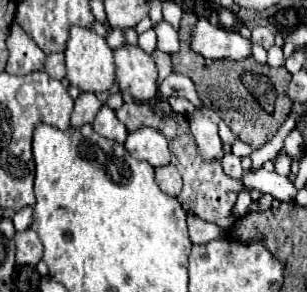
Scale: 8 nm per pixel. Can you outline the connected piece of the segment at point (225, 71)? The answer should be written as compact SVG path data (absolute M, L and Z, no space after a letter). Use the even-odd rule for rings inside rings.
M181 48L181 54L179 54L179 56L173 56L173 58L175 58L179 64L183 64L183 72L195 82L197 94L199 94L199 98L203 100L203 104L205 104L209 110L215 110L215 112L223 118L223 122L231 128L231 132L233 132L239 140L247 142L253 150L261 148L261 146L267 142L267 136L273 138L275 132L279 130L279 126L285 122L287 114L291 112L291 100L289 100L289 96L287 96L287 86L289 86L291 74L289 74L283 66L271 70L271 68L265 66L265 64L263 64L263 66L257 64L253 58L245 58L245 60L205 60L203 56L193 56L193 54L187 56L187 52L183 52L183 48ZM253 66L255 66L255 70L259 70L259 66L261 66L261 74L267 74L269 80L273 82L273 86L277 88L275 110L273 110L271 114L267 114L267 112L259 106L259 102L247 92L247 88L245 88L243 82L241 82L241 74L243 74L245 70L253 70Z

